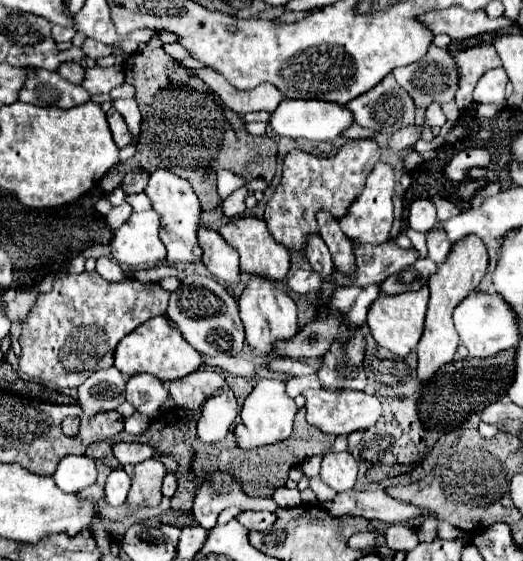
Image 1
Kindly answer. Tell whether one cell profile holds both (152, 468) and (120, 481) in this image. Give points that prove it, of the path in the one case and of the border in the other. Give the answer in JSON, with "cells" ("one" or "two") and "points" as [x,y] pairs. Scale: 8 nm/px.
{"cells":"two","points":[[122,466],[122,468],[131,476],[132,481],[130,491],[128,492],[127,501]]}

